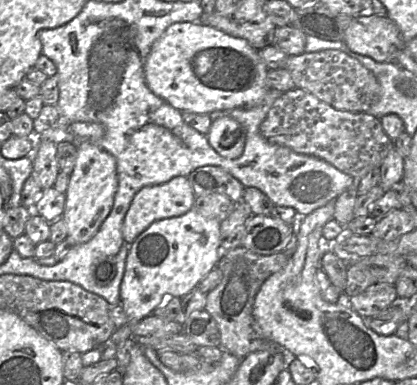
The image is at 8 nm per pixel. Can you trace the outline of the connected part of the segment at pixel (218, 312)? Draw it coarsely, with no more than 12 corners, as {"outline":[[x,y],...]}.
{"outline":[[230,250],[204,309],[219,347],[240,360],[286,350],[253,317],[262,284],[285,268],[282,252]]}

